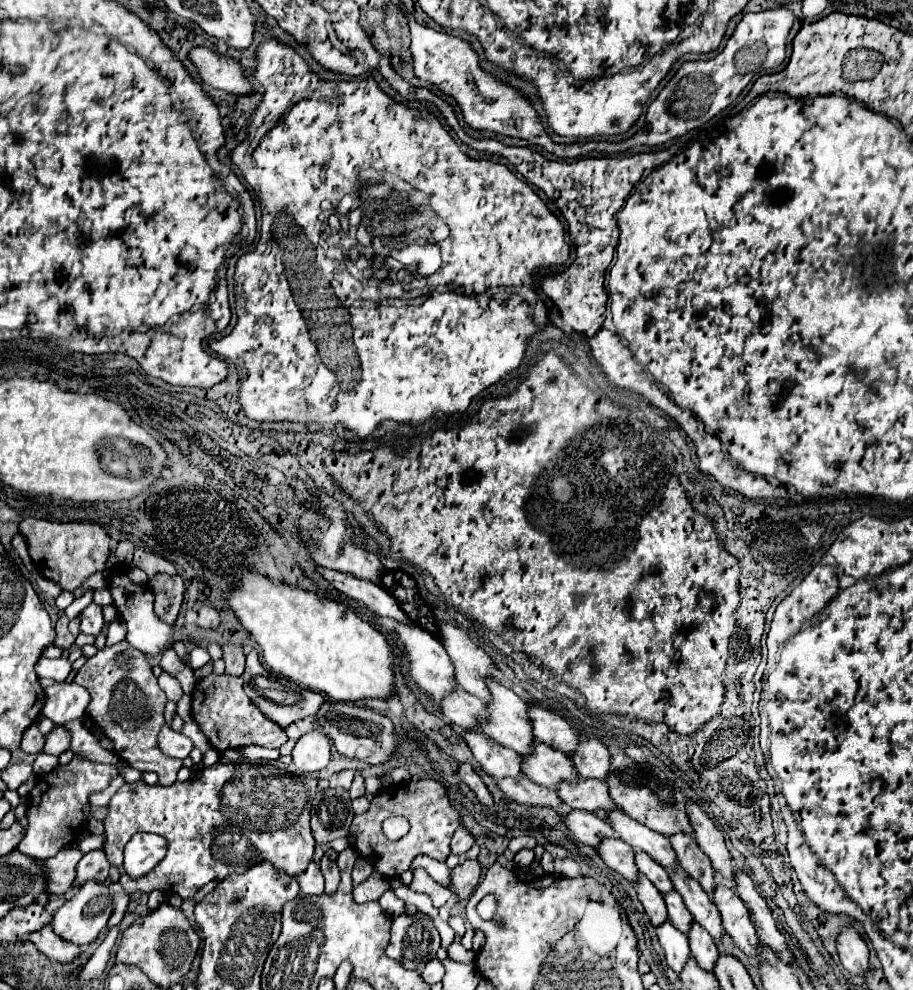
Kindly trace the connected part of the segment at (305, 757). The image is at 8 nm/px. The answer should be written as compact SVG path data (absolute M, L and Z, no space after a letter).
M321 731L305 733L293 749L293 765L299 773L315 773L327 767L331 759L331 741Z

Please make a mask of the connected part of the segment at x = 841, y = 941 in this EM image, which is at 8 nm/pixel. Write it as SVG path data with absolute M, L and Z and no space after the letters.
M851 927L841 929L835 941L837 941L837 953L841 965L849 973L865 973L869 969L869 949L863 937L855 929Z

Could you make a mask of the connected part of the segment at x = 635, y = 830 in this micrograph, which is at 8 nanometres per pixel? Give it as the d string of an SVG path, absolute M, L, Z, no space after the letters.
M621 809L611 811L605 819L613 827L613 831L619 833L619 837L625 843L629 843L633 849L645 851L649 857L653 857L657 863L661 863L661 867L665 867L667 871L677 865L675 851L665 835L661 835L653 829L647 829L645 825L641 825L635 819L631 819L629 815L625 815Z

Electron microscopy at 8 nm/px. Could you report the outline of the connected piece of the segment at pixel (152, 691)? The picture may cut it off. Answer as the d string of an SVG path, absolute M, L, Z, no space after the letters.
M127 641L103 647L95 657L79 669L75 683L83 685L91 693L91 703L85 713L103 729L103 733L113 741L115 753L139 771L155 771L159 775L159 785L171 785L177 781L177 771L181 769L181 759L167 757L157 747L157 733L163 719L163 707L167 703L151 665L141 651L137 651Z

